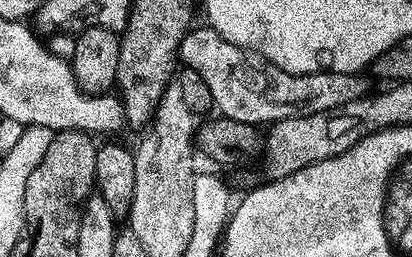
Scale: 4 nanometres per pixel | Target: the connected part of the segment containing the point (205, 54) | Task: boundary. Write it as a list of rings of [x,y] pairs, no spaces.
[[[201,24],[198,30],[197,27],[191,28],[185,33],[181,41],[179,58],[184,69],[199,72],[203,84],[207,84],[207,92],[211,92],[211,100],[220,117],[239,120],[254,128],[261,128],[261,125],[264,127],[266,124],[287,118],[300,118],[303,114],[331,112],[343,104],[351,104],[351,100],[365,97],[371,90],[368,80],[364,78],[366,75],[361,72],[344,74],[343,72],[321,70],[318,74],[292,74],[291,72],[283,72],[278,66],[271,66],[264,60],[248,62],[245,59],[248,58],[246,51],[227,40],[223,40],[223,36],[219,36],[219,32],[215,32],[208,24]]]

